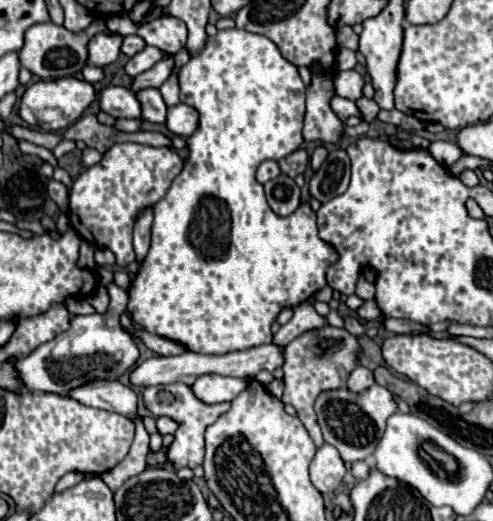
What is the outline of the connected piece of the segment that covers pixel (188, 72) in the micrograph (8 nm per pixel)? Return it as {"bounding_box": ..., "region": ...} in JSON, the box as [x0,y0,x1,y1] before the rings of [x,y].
{"bounding_box":[128,28,336,354],"region":[[[230,28],[230,30],[218,30],[216,36],[208,36],[206,40],[206,48],[200,50],[198,54],[194,54],[178,72],[178,84],[180,84],[180,102],[192,106],[198,112],[198,128],[196,132],[192,132],[186,138],[188,144],[188,158],[184,162],[184,170],[176,176],[176,180],[172,182],[170,190],[166,192],[166,196],[154,206],[154,224],[152,224],[152,246],[150,252],[146,256],[146,260],[142,262],[142,268],[138,270],[134,282],[130,284],[130,302],[128,302],[128,312],[132,316],[132,320],[136,324],[140,324],[140,328],[170,338],[174,342],[184,344],[190,352],[198,352],[198,354],[228,354],[228,352],[236,352],[236,350],[248,350],[252,346],[260,346],[264,342],[272,342],[272,332],[270,326],[276,320],[278,312],[286,306],[296,306],[304,300],[308,300],[314,292],[318,292],[320,288],[326,286],[326,268],[328,264],[332,264],[332,260],[336,260],[336,252],[332,252],[332,248],[328,248],[328,244],[324,244],[318,238],[316,232],[316,213],[312,212],[312,208],[308,204],[302,204],[294,214],[282,218],[278,214],[272,212],[272,208],[266,202],[264,196],[264,186],[256,180],[256,170],[264,160],[280,160],[284,156],[288,156],[290,152],[298,150],[304,144],[302,138],[302,124],[304,124],[304,100],[306,100],[306,88],[304,82],[298,74],[298,66],[294,66],[290,60],[286,60],[282,56],[282,52],[278,50],[278,46],[260,34],[252,34],[246,30],[238,30],[238,28]]]}

